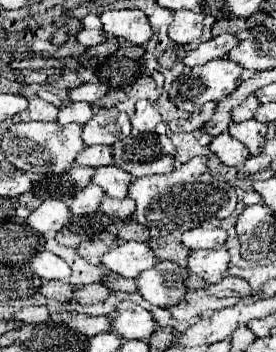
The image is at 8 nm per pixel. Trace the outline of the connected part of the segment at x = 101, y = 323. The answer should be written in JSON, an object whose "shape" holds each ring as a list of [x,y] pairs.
{"shape":[[[63,312],[61,316],[61,322],[57,324],[67,324],[71,330],[87,336],[95,336],[111,330],[111,318],[107,316],[87,316],[87,314],[79,314],[79,312]]]}

